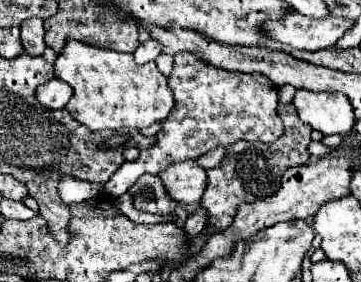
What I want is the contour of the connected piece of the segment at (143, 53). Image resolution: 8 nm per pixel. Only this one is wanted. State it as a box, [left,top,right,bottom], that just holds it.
[134,38,162,64]

